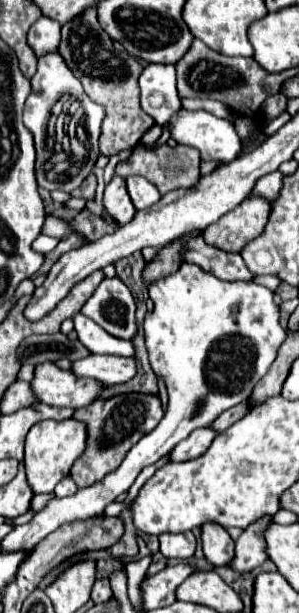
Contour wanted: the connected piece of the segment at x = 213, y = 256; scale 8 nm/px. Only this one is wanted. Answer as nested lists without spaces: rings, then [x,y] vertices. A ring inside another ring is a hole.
[[[203,236],[185,240],[179,256],[181,262],[197,264],[207,272],[213,272],[219,280],[253,280],[253,274],[243,266],[243,258],[239,254],[223,254],[223,250],[207,246]]]

